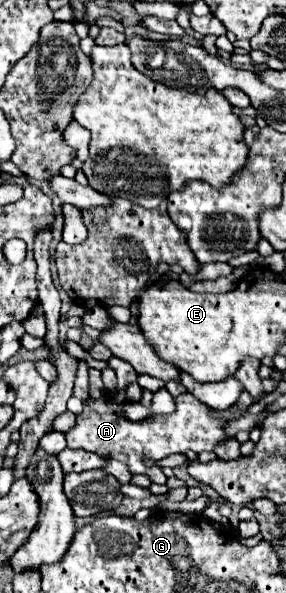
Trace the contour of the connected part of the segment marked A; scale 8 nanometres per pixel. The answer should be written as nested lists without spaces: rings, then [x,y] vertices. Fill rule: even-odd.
[[[241,392],[237,402],[227,408],[227,410],[213,410],[207,404],[199,402],[193,394],[181,394],[175,398],[175,412],[171,416],[149,416],[141,422],[129,422],[125,418],[125,406],[101,406],[101,398],[89,398],[83,402],[83,412],[77,414],[75,426],[65,432],[67,438],[67,448],[81,448],[81,450],[89,450],[99,454],[105,460],[119,460],[123,464],[127,464],[131,474],[147,474],[151,478],[151,482],[157,484],[165,484],[167,476],[163,474],[161,466],[147,466],[145,460],[153,460],[155,464],[161,458],[167,458],[175,452],[203,452],[203,450],[215,450],[215,446],[223,444],[225,440],[229,440],[229,436],[225,434],[225,426],[229,424],[229,420],[225,420],[225,416],[237,414],[243,416],[249,406],[255,404],[255,398],[249,392]],[[211,412],[217,414],[217,418],[211,416]]]

